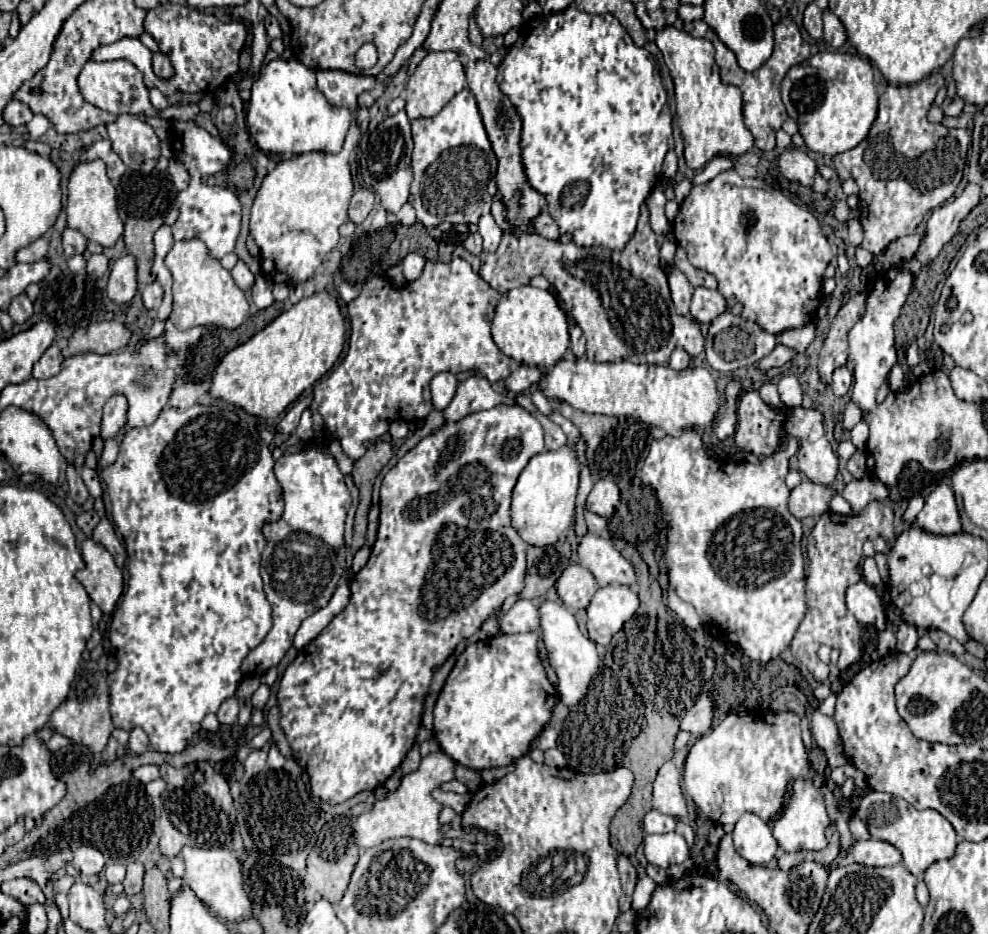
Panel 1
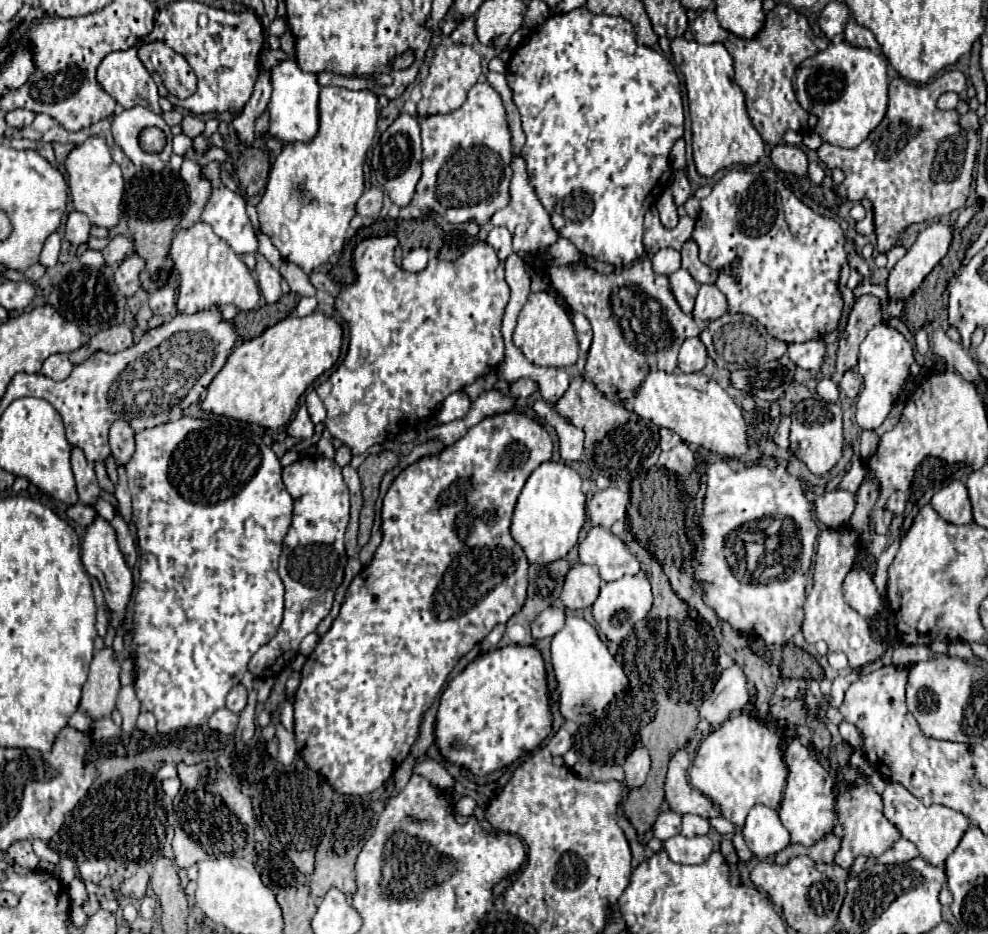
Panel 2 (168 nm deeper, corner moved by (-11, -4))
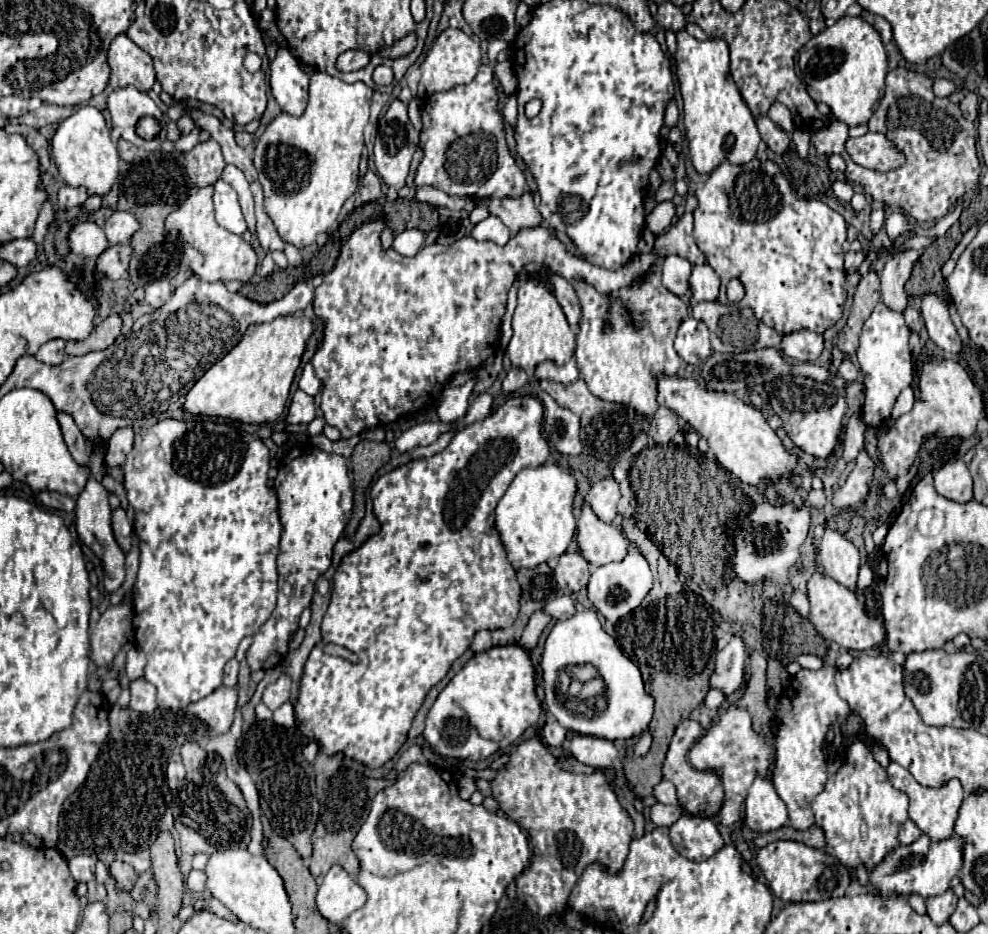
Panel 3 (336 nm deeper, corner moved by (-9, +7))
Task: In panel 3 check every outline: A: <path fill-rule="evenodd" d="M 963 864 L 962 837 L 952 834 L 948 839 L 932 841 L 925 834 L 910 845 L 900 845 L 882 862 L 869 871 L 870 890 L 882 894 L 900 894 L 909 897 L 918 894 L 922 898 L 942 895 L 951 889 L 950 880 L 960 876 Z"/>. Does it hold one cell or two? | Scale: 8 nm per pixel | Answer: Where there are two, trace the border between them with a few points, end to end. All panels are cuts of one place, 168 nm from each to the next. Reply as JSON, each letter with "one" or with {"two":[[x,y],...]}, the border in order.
{"A":"one"}

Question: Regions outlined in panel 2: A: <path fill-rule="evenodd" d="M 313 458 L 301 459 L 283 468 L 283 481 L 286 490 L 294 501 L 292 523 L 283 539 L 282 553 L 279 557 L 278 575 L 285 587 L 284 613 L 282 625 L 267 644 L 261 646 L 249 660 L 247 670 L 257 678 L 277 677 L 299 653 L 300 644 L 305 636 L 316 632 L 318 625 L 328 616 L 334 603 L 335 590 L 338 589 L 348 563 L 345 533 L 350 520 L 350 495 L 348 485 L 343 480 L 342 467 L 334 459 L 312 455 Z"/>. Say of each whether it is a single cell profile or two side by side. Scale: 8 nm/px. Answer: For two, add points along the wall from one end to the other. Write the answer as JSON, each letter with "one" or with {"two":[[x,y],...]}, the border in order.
{"A":"one"}

